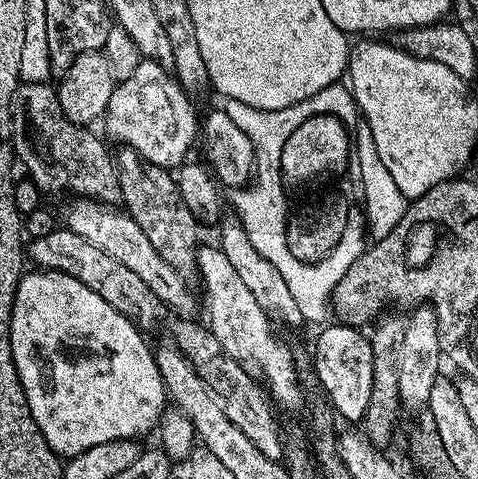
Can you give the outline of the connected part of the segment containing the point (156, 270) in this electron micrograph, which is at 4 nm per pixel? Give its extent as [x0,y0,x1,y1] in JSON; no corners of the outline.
[65,198,200,319]

